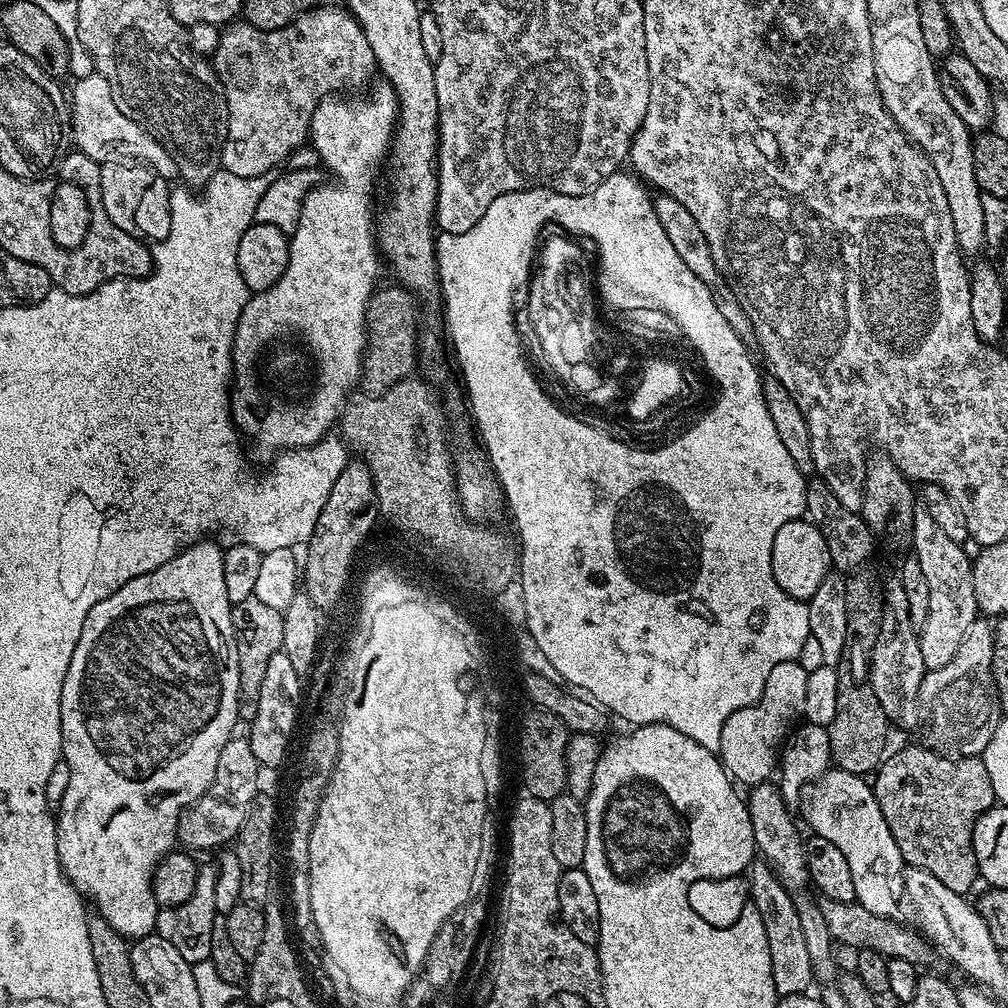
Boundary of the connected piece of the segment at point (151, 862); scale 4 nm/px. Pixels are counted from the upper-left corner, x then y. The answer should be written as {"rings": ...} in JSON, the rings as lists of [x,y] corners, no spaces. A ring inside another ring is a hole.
{"rings":[[[204,538],[199,542],[179,551],[170,562],[158,566],[158,570],[150,570],[146,574],[138,574],[126,582],[114,594],[105,600],[99,600],[86,614],[86,622],[82,626],[82,634],[78,638],[78,646],[74,646],[74,654],[70,658],[70,666],[66,670],[66,678],[62,682],[62,702],[60,717],[62,718],[62,758],[66,766],[70,766],[70,786],[66,786],[66,794],[62,794],[62,802],[58,805],[56,817],[56,837],[58,838],[58,858],[66,879],[71,881],[76,891],[107,924],[112,924],[118,934],[125,938],[151,936],[156,930],[156,913],[158,905],[152,893],[152,875],[160,859],[173,851],[177,843],[176,827],[181,812],[192,807],[198,798],[214,782],[218,770],[218,754],[222,754],[222,746],[233,739],[232,732],[240,720],[240,683],[238,682],[238,650],[232,625],[232,605],[226,598],[226,586],[222,582],[222,562],[224,553],[221,545],[211,544],[211,539]]]}

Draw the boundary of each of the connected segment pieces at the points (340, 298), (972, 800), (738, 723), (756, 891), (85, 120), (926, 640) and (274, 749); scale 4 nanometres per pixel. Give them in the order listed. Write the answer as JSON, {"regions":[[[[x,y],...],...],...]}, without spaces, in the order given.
{"regions":[[[[379,82],[380,84],[376,84],[372,88],[372,93],[369,96],[364,96],[361,100],[340,100],[344,98],[325,98],[320,101],[318,107],[314,110],[314,114],[312,115],[312,127],[310,129],[310,144],[313,144],[316,147],[316,152],[320,155],[320,160],[323,167],[326,169],[327,175],[333,176],[333,180],[329,182],[321,182],[316,187],[309,190],[306,193],[304,201],[301,204],[301,212],[300,217],[297,220],[297,224],[295,226],[295,231],[291,233],[289,239],[289,262],[285,268],[285,272],[282,274],[280,278],[269,289],[266,289],[264,292],[258,292],[252,295],[249,295],[248,305],[244,307],[242,310],[242,314],[238,318],[238,326],[236,327],[236,333],[234,334],[234,342],[232,343],[232,383],[230,385],[230,411],[232,414],[232,423],[236,425],[237,429],[241,433],[244,432],[249,436],[250,439],[253,440],[254,443],[257,444],[258,447],[261,448],[264,452],[272,452],[275,453],[277,450],[295,450],[297,448],[308,448],[312,444],[316,444],[319,440],[324,439],[325,436],[329,435],[333,431],[334,425],[339,421],[341,411],[345,404],[348,403],[350,399],[350,393],[352,387],[359,385],[362,380],[362,373],[364,371],[364,353],[368,347],[368,303],[370,302],[370,298],[372,297],[372,293],[376,291],[378,287],[378,281],[376,279],[380,276],[380,264],[382,268],[382,257],[378,251],[378,241],[374,235],[374,208],[372,212],[372,187],[376,184],[376,167],[383,165],[385,163],[386,157],[388,155],[388,149],[394,140],[394,133],[396,130],[396,89],[389,86],[386,82]]],[[[904,748],[892,757],[889,755],[874,773],[876,801],[882,810],[882,818],[886,818],[886,826],[890,826],[890,834],[894,834],[894,842],[898,842],[905,865],[926,870],[934,874],[942,886],[968,894],[978,884],[972,841],[974,826],[981,814],[997,803],[997,798],[994,786],[990,786],[990,774],[986,774],[986,766],[980,756],[953,756],[936,752],[928,748]]],[[[797,661],[778,663],[773,670],[770,670],[770,675],[766,680],[766,686],[763,687],[763,694],[760,695],[758,703],[743,707],[742,710],[730,714],[725,725],[722,726],[718,756],[724,770],[739,785],[740,783],[748,784],[747,787],[753,788],[757,784],[769,781],[771,779],[770,774],[775,773],[782,743],[789,735],[791,726],[799,719],[804,709],[807,677],[808,672]]],[[[753,863],[750,875],[750,904],[762,918],[764,927],[764,943],[770,954],[772,967],[772,986],[777,997],[798,996],[813,987],[810,954],[806,950],[806,937],[802,934],[802,922],[798,922],[798,910],[785,888],[781,888],[780,880],[767,863]]],[[[93,71],[86,78],[76,80],[72,88],[72,136],[76,139],[75,147],[80,155],[89,156],[97,162],[107,162],[109,160],[127,160],[137,164],[144,164],[147,168],[152,168],[160,175],[163,180],[172,182],[177,179],[178,173],[176,163],[170,154],[164,148],[160,141],[153,139],[148,131],[138,122],[134,122],[130,118],[126,118],[126,114],[122,114],[122,110],[118,110],[118,106],[114,106],[114,98],[110,94],[110,82],[106,82],[106,78],[102,78]]],[[[923,510],[912,515],[911,551],[922,566],[922,575],[926,577],[926,587],[930,589],[930,610],[926,614],[926,622],[918,626],[922,659],[928,670],[946,666],[950,658],[958,651],[966,629],[970,622],[978,618],[974,584],[972,582],[972,560],[964,553],[964,544],[954,542],[942,531],[942,526],[930,518]]],[[[283,650],[275,652],[266,662],[262,674],[262,690],[258,694],[256,713],[250,721],[246,738],[250,742],[250,750],[254,750],[254,758],[265,769],[276,770],[284,763],[284,755],[288,752],[288,743],[292,740],[292,731],[296,728],[296,715],[300,712],[300,680],[302,674],[294,670],[290,658],[286,658]]]]}

